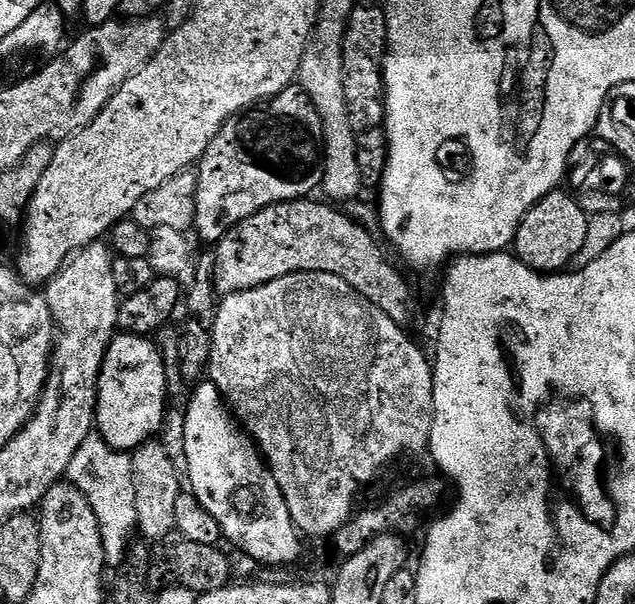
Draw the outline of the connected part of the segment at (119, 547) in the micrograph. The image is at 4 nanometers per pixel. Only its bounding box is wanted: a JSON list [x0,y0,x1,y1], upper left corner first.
[67,433,137,568]

